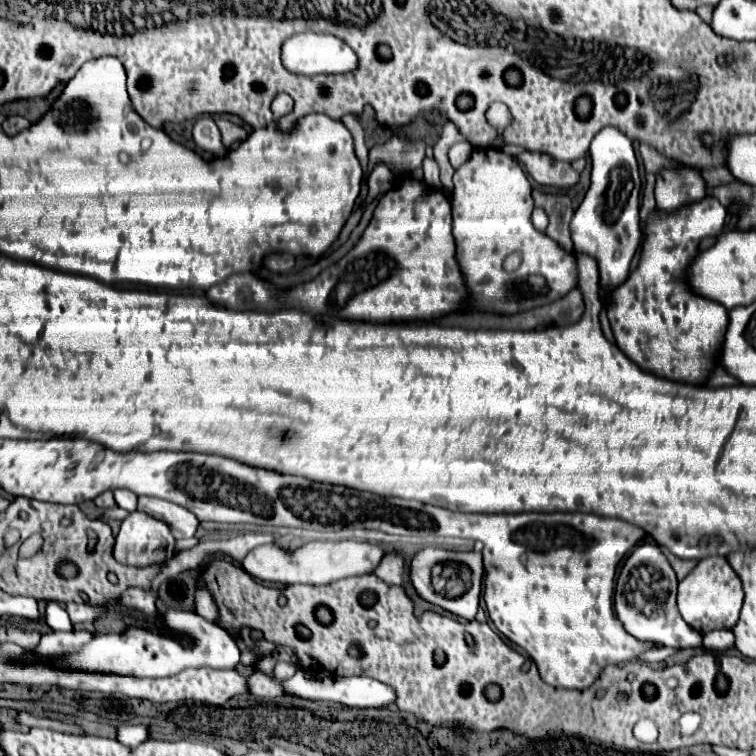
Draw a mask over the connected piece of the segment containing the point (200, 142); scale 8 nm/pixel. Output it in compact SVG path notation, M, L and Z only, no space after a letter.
M200 117L196 121L196 125L194 125L194 143L200 149L212 153L214 157L222 157L222 155L228 153L228 149L224 147L224 143L220 139L220 131L218 131L212 117Z

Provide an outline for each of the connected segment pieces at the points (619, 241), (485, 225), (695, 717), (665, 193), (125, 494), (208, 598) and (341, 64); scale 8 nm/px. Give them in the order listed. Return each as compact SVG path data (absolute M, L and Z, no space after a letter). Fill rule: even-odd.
M604 127L592 139L589 152L592 155L592 185L590 185L584 201L576 209L572 221L570 221L570 237L575 252L586 253L598 261L600 283L604 285L606 291L612 291L612 289L616 289L618 285L622 285L626 281L630 261L632 261L632 257L634 257L634 253L638 249L640 237L642 237L642 231L638 229L638 195L640 195L642 179L640 179L638 161L636 161L632 141L620 129Z
M494 147L474 149L470 159L456 169L454 173L454 201L452 201L452 233L456 239L456 257L460 261L460 269L466 277L466 285L470 289L470 309L486 311L496 315L514 315L522 311L530 311L552 303L564 297L570 289L578 287L578 271L576 271L576 255L564 251L556 241L552 241L546 233L538 233L530 221L534 201L530 195L532 187L522 171L522 167L504 151ZM510 253L522 253L522 265L516 271L504 271L504 259Z
M694 712L684 713L678 720L678 727L683 734L691 734L699 726L700 716Z
M662 169L656 177L656 205L659 210L664 212L678 211L682 205L688 205L688 203L696 203L700 199L704 199L704 179L700 177L700 173L696 173L696 169ZM660 199L665 200L665 204L660 204Z
M116 489L114 491L114 499L116 499L116 505L118 507L122 507L126 511L136 511L138 497L132 491L128 491L128 489Z
M206 587L196 589L196 613L204 615L204 619L210 619L210 623L216 623L216 619L220 619L212 593Z
M300 33L282 47L282 63L292 73L352 73L358 67L356 53L338 37L324 33Z

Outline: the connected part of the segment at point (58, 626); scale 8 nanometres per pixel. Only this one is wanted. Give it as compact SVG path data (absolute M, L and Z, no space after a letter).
M48 601L44 613L46 613L46 623L54 631L72 631L72 623L70 623L70 617L68 617L64 605L60 605L56 601Z

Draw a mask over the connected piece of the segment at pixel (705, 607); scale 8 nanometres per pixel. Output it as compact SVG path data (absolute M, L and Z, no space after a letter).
M724 557L702 559L690 575L678 583L678 609L682 619L702 635L714 629L732 629L742 609L742 583Z

